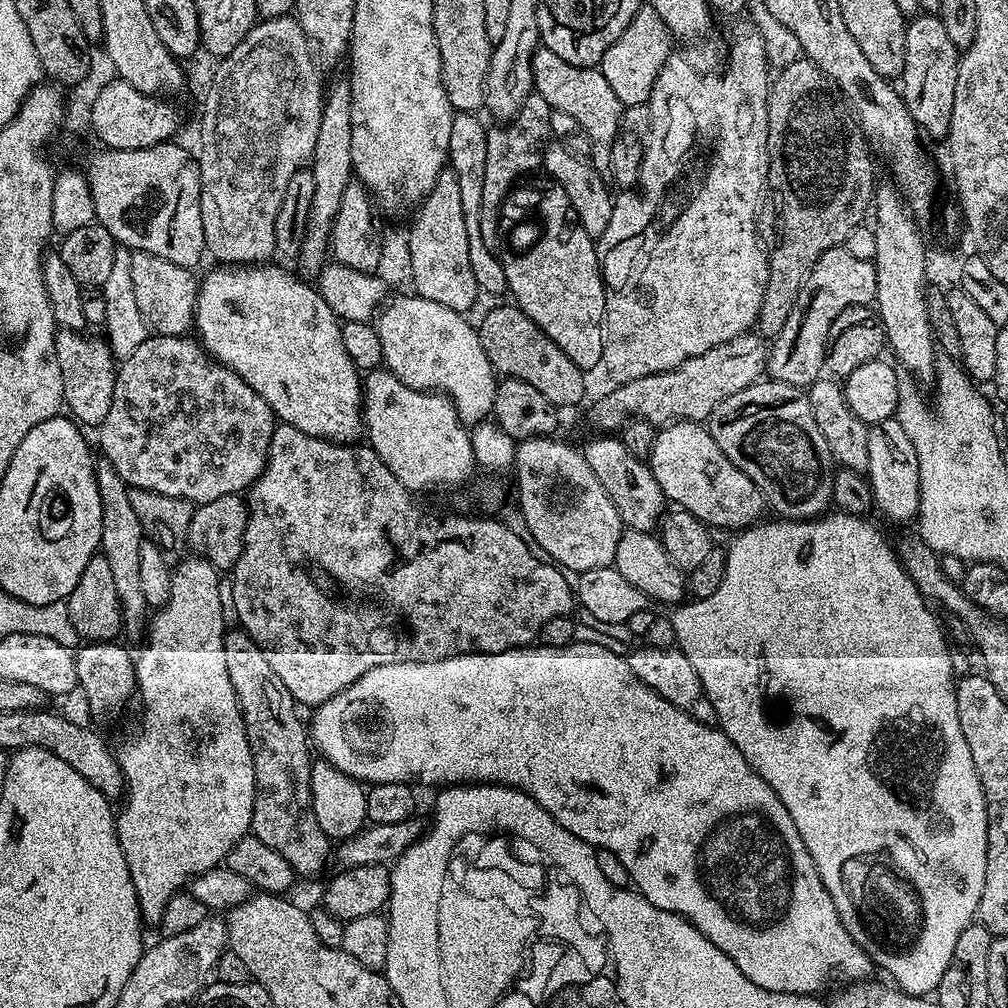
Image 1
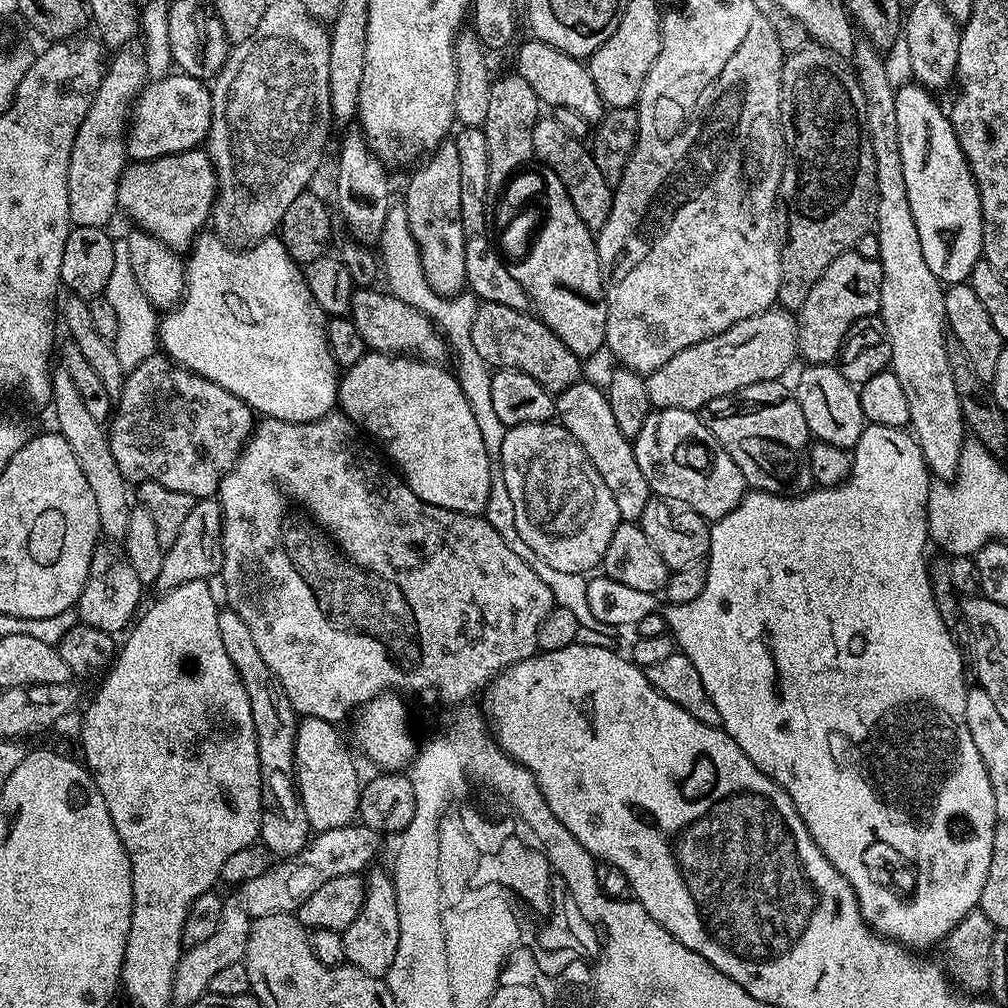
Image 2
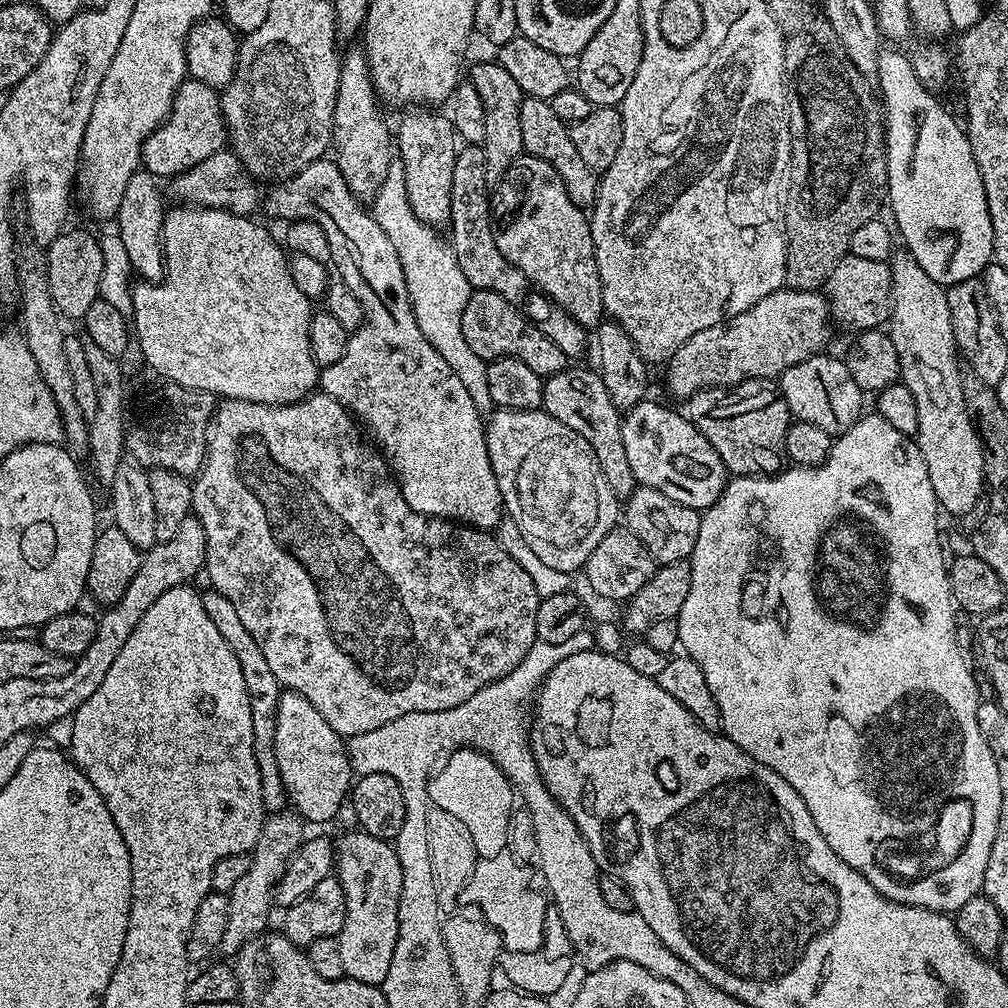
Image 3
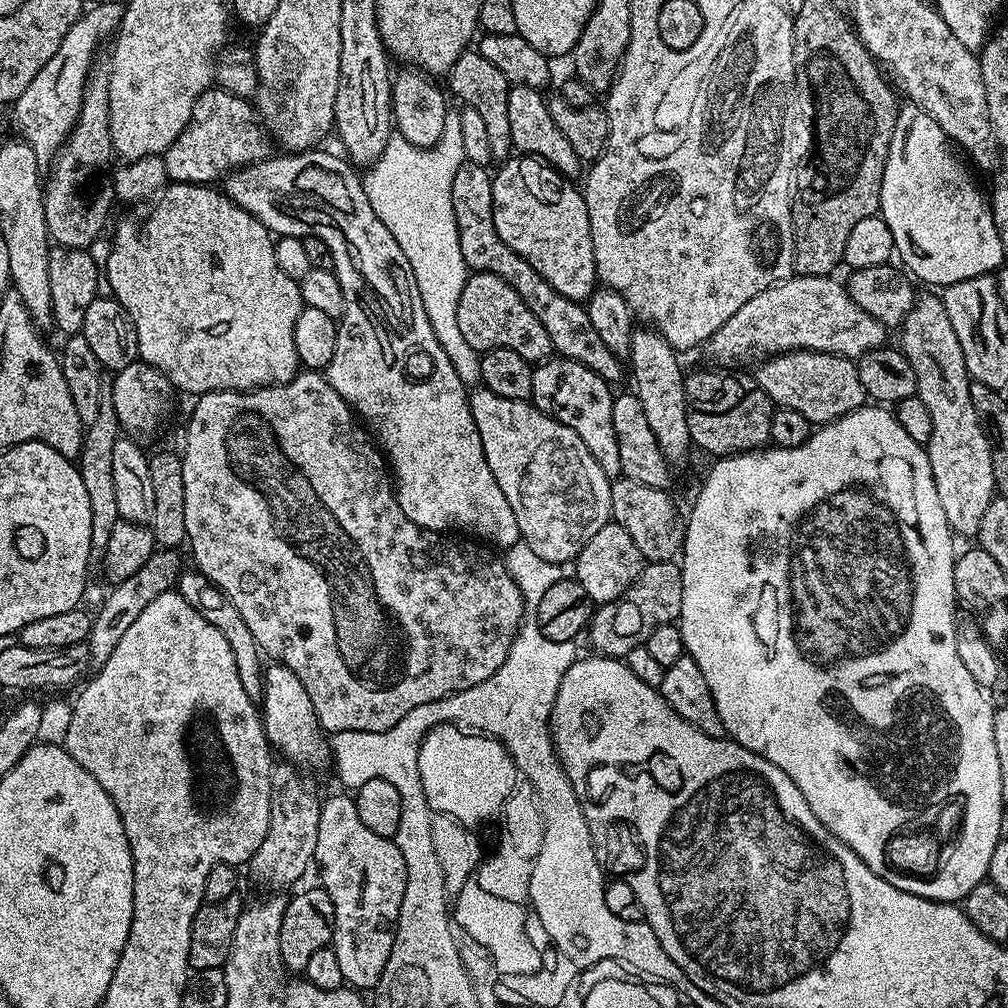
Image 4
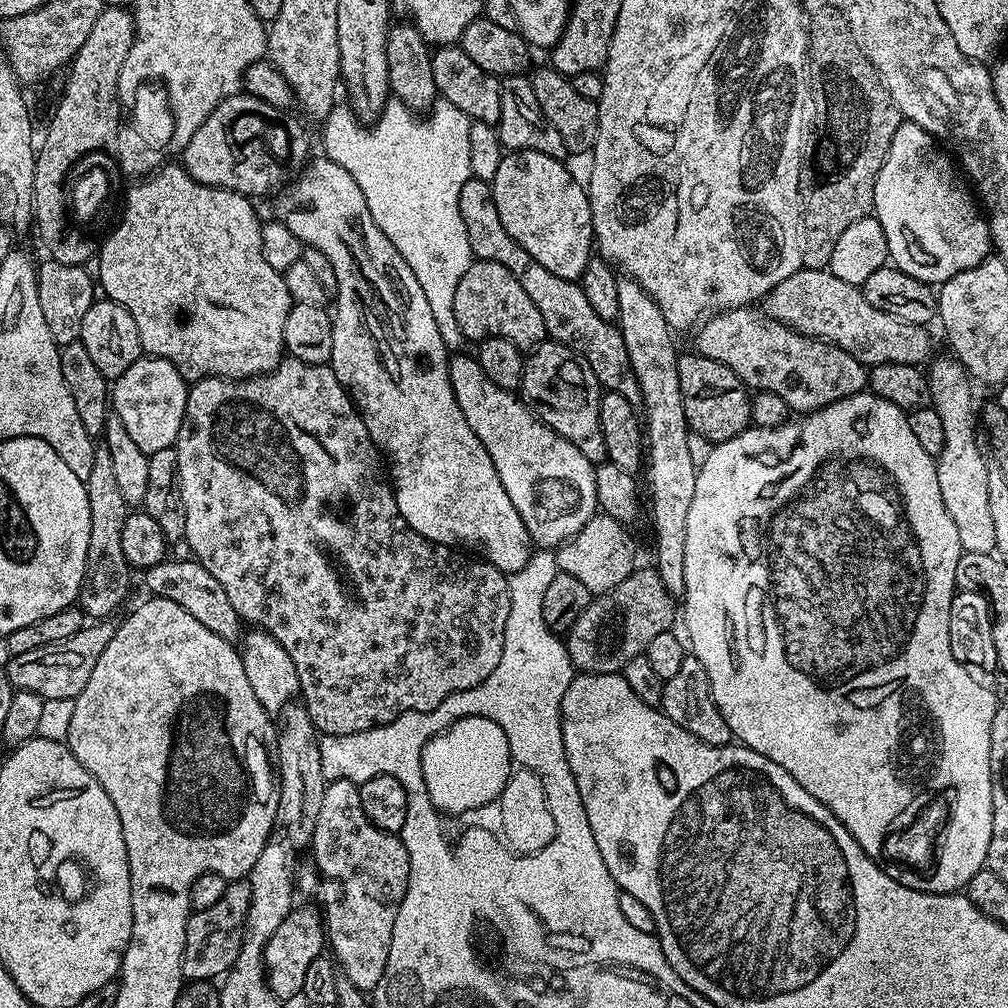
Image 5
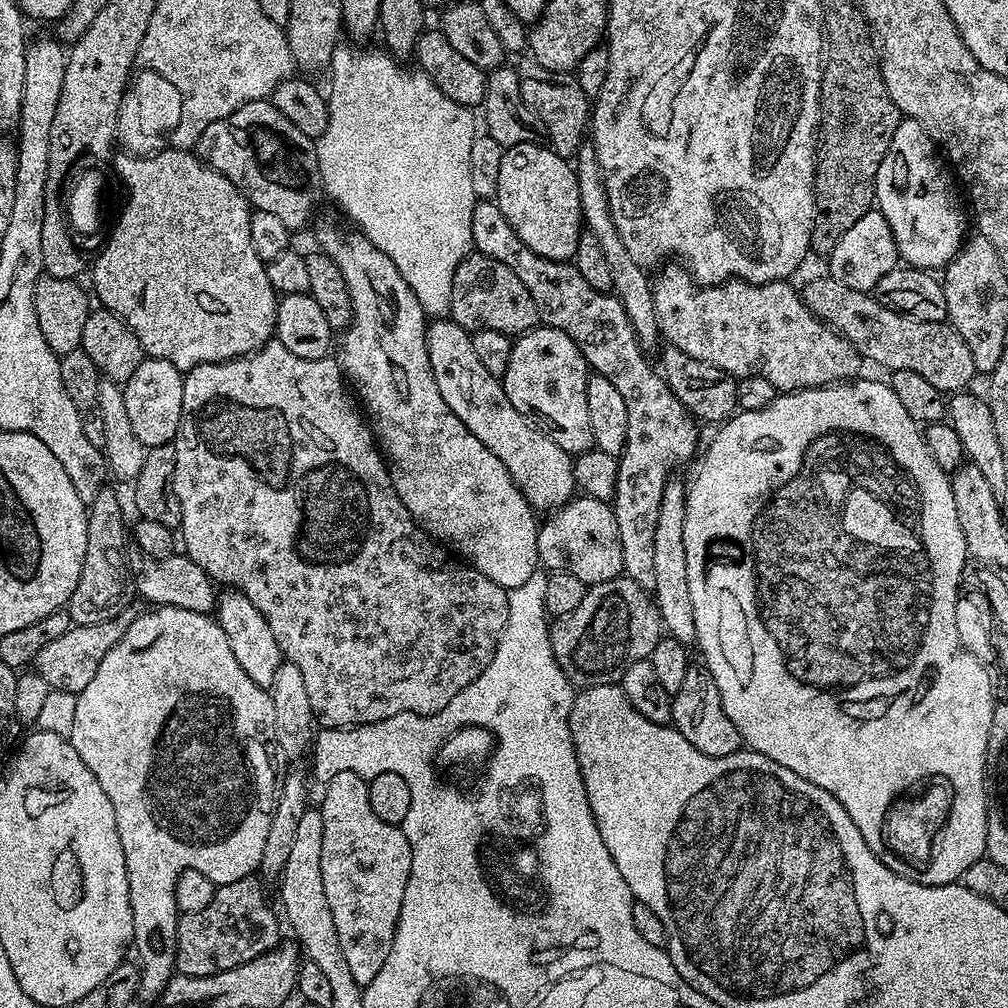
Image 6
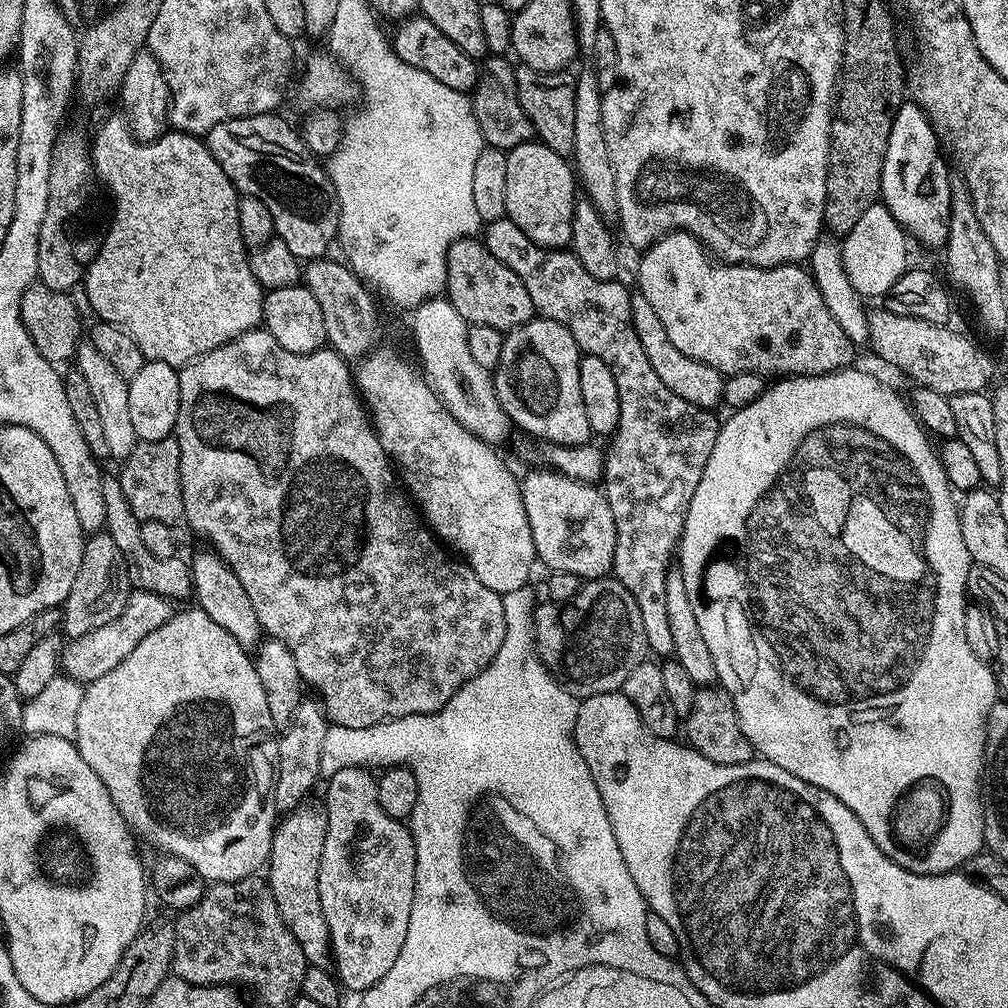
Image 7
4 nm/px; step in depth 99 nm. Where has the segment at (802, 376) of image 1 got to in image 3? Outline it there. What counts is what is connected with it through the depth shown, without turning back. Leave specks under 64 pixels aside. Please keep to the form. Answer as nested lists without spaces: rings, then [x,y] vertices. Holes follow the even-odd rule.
[[[847,255],[830,270],[822,285],[830,316],[837,325],[853,324],[853,329],[880,328],[889,323],[892,314],[892,270],[885,261],[870,261]],[[837,320],[837,321],[836,321]]]

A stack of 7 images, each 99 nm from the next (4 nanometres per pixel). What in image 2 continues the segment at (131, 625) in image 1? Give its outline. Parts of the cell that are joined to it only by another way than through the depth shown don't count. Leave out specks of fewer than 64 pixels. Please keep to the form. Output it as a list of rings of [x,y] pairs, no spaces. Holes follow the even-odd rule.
[[[63,366],[52,372],[52,398],[50,409],[56,415],[55,431],[59,432],[66,442],[70,442],[70,450],[74,450],[74,458],[78,458],[78,466],[82,466],[82,474],[86,474],[86,486],[94,494],[94,502],[98,505],[101,533],[109,541],[123,541],[126,525],[130,520],[133,505],[130,500],[130,484],[124,479],[122,470],[118,470],[118,462],[114,462],[114,454],[110,454],[110,442],[105,425],[95,420],[87,412],[82,403],[82,396],[74,386],[70,374],[66,374]]]

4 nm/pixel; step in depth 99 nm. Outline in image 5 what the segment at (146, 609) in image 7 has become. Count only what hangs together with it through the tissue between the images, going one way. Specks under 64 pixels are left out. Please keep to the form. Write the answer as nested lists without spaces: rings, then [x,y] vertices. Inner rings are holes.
[[[92,622],[78,630],[74,638],[66,638],[66,642],[42,646],[38,650],[26,650],[26,654],[13,656],[7,663],[8,680],[12,683],[13,689],[33,692],[44,701],[50,698],[75,700],[82,686],[90,682],[90,674],[98,658],[102,658],[102,650],[106,650],[106,645],[109,644],[110,638],[114,638],[115,633],[115,623]]]

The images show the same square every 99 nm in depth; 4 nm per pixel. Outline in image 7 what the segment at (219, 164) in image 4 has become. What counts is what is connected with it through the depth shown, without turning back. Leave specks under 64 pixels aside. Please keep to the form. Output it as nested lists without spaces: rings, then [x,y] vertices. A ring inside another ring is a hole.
[[[267,112],[257,116],[243,116],[226,122],[218,122],[208,132],[206,143],[210,154],[226,170],[230,182],[236,187],[237,193],[253,196],[270,210],[276,227],[275,235],[302,262],[319,260],[324,252],[337,239],[340,230],[340,207],[336,191],[329,178],[325,165],[304,145],[304,137],[296,132],[280,117],[280,114]]]

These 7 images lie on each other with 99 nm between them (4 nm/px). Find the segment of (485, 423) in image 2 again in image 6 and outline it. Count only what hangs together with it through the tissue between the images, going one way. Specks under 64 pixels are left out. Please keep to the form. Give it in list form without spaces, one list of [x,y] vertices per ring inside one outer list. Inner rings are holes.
[[[347,42],[337,44],[330,65],[332,89],[326,92],[326,130],[315,141],[320,182],[365,238],[398,266],[398,274],[414,290],[425,317],[444,318],[452,310],[454,270],[473,251],[470,214],[478,197],[470,183],[470,146],[478,134],[478,120],[472,117],[473,109],[446,98],[425,72],[411,72],[400,64],[380,46],[351,48]]]

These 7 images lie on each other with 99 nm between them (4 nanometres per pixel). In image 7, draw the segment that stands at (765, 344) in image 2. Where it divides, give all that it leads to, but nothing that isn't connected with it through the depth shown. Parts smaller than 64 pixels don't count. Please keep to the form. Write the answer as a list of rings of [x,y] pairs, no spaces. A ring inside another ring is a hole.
[[[891,310],[885,312],[873,311],[870,316],[870,344],[876,347],[876,352],[888,364],[901,368],[908,375],[913,376],[919,385],[938,390],[944,396],[966,394],[967,392],[984,392],[988,384],[988,360],[980,353],[980,348],[972,344],[968,336],[955,332],[948,324],[935,324],[919,320],[913,316],[903,316]]]

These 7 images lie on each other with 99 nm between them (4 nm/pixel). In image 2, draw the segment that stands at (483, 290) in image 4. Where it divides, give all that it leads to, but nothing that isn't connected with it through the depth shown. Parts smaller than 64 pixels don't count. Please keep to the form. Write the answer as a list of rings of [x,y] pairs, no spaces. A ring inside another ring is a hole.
[[[498,302],[481,303],[474,314],[474,330],[470,330],[474,350],[478,350],[493,369],[522,370],[522,374],[530,374],[530,378],[548,392],[559,394],[581,379],[581,357],[576,356],[574,350],[570,350],[570,346],[566,346],[566,342],[562,342],[562,338],[535,315],[527,316],[520,311],[519,307],[498,306]]]

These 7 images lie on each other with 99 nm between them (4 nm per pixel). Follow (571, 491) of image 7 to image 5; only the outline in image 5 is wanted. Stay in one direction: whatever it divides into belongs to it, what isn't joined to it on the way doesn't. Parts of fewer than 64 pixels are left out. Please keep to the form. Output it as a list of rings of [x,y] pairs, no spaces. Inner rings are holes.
[[[597,514],[578,530],[571,538],[555,549],[557,569],[571,577],[578,578],[591,594],[614,590],[618,582],[626,582],[638,567],[636,544],[632,541],[629,529],[614,518]]]

